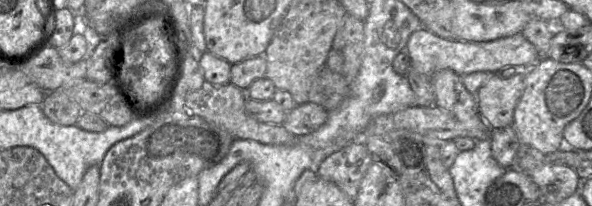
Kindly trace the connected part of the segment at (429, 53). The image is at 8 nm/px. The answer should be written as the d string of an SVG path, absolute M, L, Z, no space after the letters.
M423 26L411 34L406 51L411 59L411 66L427 76L442 69L451 69L458 75L478 71L496 73L509 66L529 69L542 60L534 45L522 33L493 41L469 42L443 39Z

